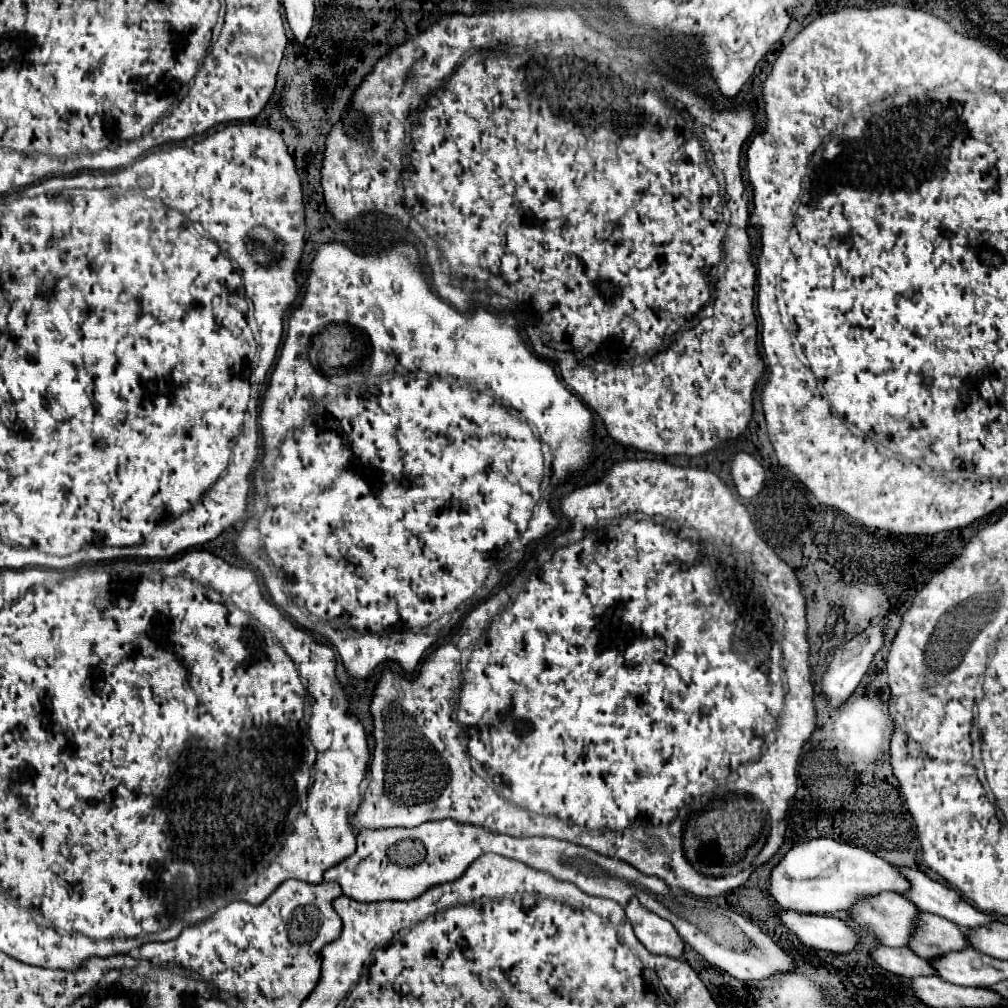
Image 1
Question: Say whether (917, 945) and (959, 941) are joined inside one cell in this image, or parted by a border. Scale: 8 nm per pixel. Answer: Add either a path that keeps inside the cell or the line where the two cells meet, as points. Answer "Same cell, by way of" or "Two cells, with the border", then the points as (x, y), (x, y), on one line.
Same cell, by way of (939, 940)

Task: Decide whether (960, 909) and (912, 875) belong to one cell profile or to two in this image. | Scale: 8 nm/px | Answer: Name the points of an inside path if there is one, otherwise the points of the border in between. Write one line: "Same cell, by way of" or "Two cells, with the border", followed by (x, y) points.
Same cell, by way of (959, 913), (947, 906)

